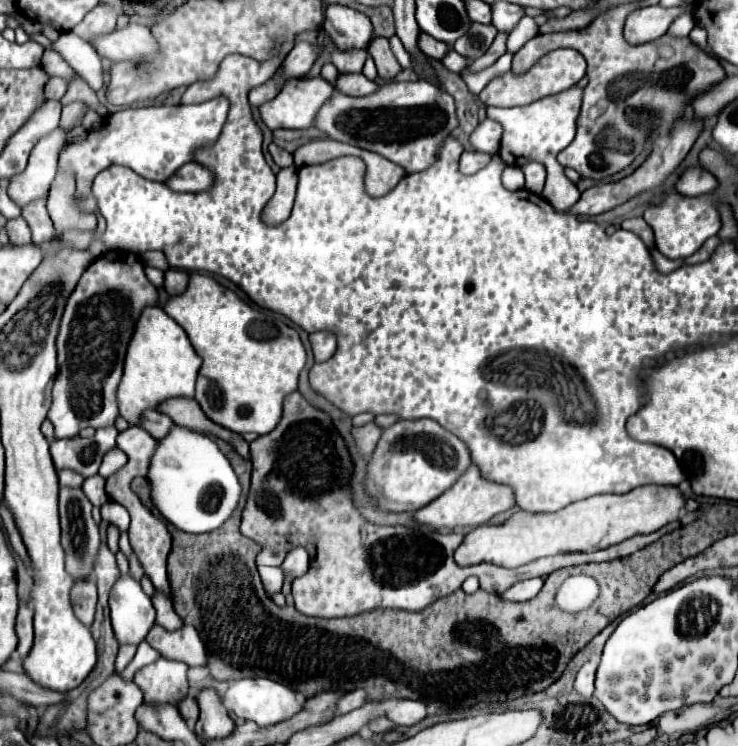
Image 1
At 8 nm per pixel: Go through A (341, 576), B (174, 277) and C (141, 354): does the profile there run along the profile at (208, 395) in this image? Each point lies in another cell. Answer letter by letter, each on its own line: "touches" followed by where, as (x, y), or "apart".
A: touches (280, 415)
B: touches (187, 286)
C: touches (191, 345)

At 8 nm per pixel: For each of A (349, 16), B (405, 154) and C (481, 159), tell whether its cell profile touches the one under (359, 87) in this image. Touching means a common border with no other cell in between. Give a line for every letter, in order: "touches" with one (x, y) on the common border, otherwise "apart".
A: apart
B: touches (357, 96)
C: apart

